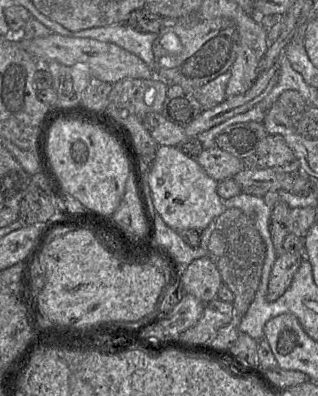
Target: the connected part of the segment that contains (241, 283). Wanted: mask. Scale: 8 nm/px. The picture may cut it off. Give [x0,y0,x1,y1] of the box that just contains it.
[207,208,267,328]

